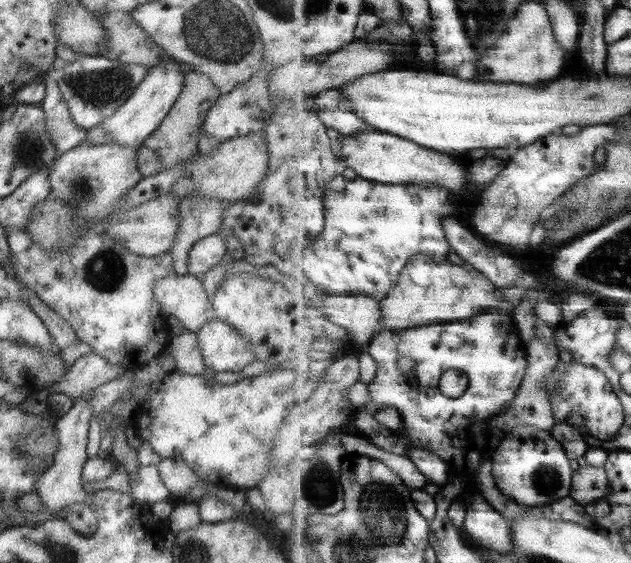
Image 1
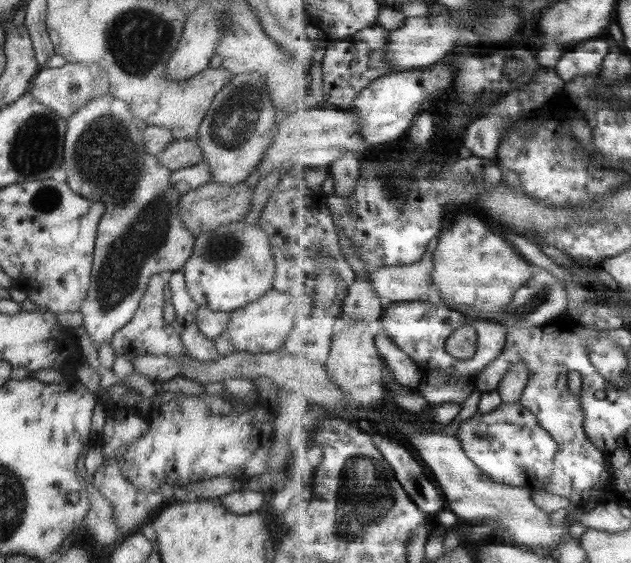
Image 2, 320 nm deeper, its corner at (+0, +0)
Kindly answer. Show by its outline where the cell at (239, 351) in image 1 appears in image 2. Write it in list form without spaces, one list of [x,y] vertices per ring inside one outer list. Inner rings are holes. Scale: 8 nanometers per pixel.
[[[271,288],[257,300],[230,311],[225,336],[235,351],[247,351],[251,354],[276,351],[282,348],[289,331],[298,320],[298,314],[302,314],[303,319],[306,318],[307,309],[312,306],[311,302],[311,298],[307,296],[291,296]]]

